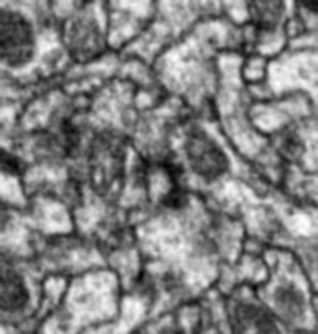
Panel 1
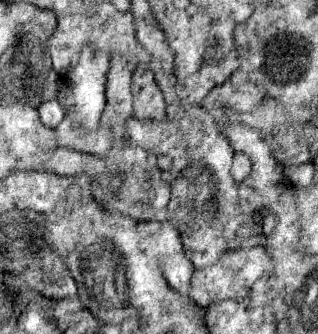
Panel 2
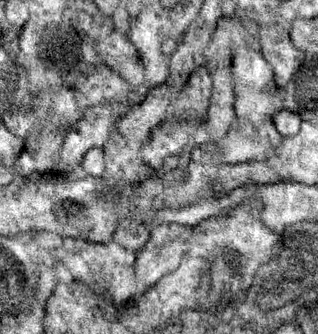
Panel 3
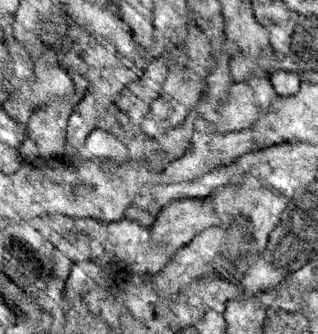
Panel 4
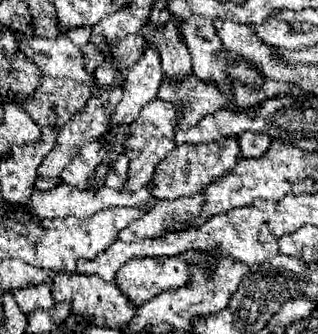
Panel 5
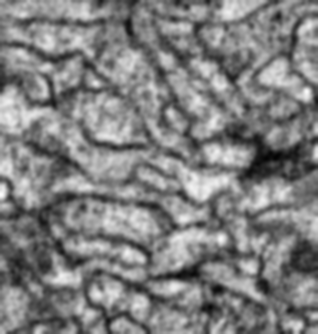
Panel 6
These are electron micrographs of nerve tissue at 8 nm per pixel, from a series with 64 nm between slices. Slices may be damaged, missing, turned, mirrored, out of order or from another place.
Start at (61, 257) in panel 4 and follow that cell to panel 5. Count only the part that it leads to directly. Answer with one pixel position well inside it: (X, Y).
(32, 300)

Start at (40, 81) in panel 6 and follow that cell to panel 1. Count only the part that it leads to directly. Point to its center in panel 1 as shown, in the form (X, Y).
(254, 69)

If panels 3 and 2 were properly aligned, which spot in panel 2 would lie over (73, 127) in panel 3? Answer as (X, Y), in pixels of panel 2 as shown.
(265, 135)

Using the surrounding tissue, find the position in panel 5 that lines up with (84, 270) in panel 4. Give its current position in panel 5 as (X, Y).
(42, 321)

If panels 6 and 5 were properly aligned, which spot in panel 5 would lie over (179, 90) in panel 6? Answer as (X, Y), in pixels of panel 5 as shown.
(111, 142)

